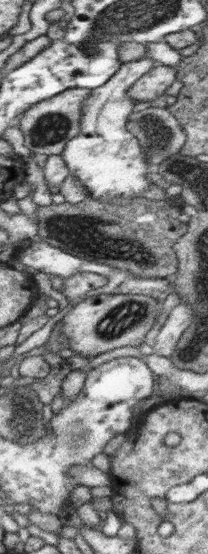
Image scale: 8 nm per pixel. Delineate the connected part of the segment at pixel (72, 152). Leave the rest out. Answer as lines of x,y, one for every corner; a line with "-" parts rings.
149,56
139,61
122,62
119,71
107,81
92,90
88,101
84,103
84,112
81,118
81,132
65,144
65,150
62,151
61,157
69,168
71,174
81,180
81,183
88,189
88,195
98,199
117,197
118,204
130,204
139,194
152,184
145,175
154,171
153,165
148,165
146,155
144,155
138,140
126,130
126,124
131,119
133,106
137,101
128,96
128,89
140,79
145,73
149,72
156,63

